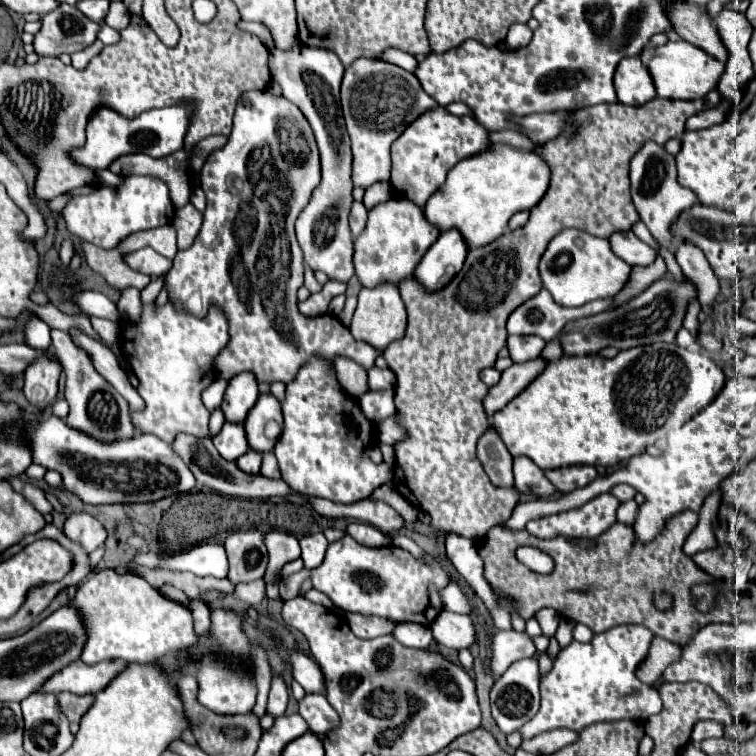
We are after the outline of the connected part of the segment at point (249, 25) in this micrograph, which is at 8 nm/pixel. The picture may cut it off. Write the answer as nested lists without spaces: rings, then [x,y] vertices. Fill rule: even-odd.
[[[240,20],[240,22],[238,22],[238,27],[241,30],[257,35],[267,48],[273,49],[275,47],[270,31],[265,25],[258,22]]]

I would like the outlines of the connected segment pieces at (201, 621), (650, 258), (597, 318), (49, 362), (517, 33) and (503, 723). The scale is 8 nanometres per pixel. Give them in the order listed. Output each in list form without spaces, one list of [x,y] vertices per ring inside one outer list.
[[[192,602],[190,612],[192,612],[192,618],[194,618],[194,632],[198,636],[206,634],[210,630],[210,610],[208,610],[208,606],[202,604],[202,602]]]
[[[628,230],[626,234],[612,234],[610,244],[612,244],[614,254],[620,256],[630,266],[650,266],[654,264],[656,254],[658,254],[656,248],[638,240],[632,230]]]
[[[666,278],[656,280],[644,292],[640,292],[638,296],[630,298],[628,302],[616,308],[608,308],[600,314],[568,322],[564,330],[558,334],[558,342],[564,354],[576,354],[576,356],[598,354],[606,346],[626,350],[654,342],[674,342],[674,336],[682,326],[688,302],[694,296],[696,296],[696,288],[690,282],[678,284],[676,280],[666,280]]]
[[[54,352],[36,358],[24,372],[24,396],[38,408],[46,408],[54,402],[58,392],[58,378],[62,364]]]
[[[512,24],[506,42],[516,50],[516,48],[526,46],[530,42],[530,38],[532,38],[532,30],[526,24]]]
[[[534,658],[514,662],[492,686],[490,690],[490,706],[492,716],[504,734],[512,734],[522,728],[530,718],[536,716],[540,710],[540,692],[538,692],[540,676],[538,676],[538,662]]]

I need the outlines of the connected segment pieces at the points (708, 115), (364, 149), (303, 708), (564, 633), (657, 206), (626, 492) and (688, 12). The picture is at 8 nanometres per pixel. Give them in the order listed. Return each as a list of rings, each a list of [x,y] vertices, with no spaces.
[[[722,99],[717,107],[704,110],[699,114],[688,118],[686,121],[686,131],[700,130],[716,124],[720,124],[726,119],[729,110],[729,102]]]
[[[356,58],[342,78],[342,112],[352,140],[354,184],[370,188],[374,182],[390,180],[390,144],[404,132],[418,114],[438,104],[422,90],[412,72],[394,64],[370,58]]]
[[[306,694],[306,698],[300,702],[300,714],[308,722],[310,730],[320,736],[340,726],[340,716],[328,704],[326,696],[320,694]]]
[[[560,620],[560,626],[558,626],[558,632],[556,632],[556,640],[560,644],[560,648],[566,648],[570,642],[572,642],[572,628],[574,628],[574,622],[566,622],[566,620]]]
[[[648,140],[644,146],[634,154],[630,162],[630,182],[632,182],[632,202],[642,218],[642,222],[648,226],[652,236],[662,244],[670,246],[672,234],[670,234],[670,224],[674,218],[682,212],[688,210],[690,206],[696,204],[696,194],[684,186],[678,184],[676,180],[676,162],[674,156],[664,150],[664,146]]]
[[[614,486],[614,488],[610,490],[610,494],[612,494],[612,496],[616,496],[620,502],[628,502],[628,500],[632,500],[632,498],[634,498],[636,490],[634,490],[632,486]]]
[[[674,2],[670,6],[670,20],[674,30],[684,40],[706,50],[706,54],[710,54],[718,62],[728,62],[728,50],[714,30],[712,18],[704,14],[702,6],[694,6],[690,2]]]

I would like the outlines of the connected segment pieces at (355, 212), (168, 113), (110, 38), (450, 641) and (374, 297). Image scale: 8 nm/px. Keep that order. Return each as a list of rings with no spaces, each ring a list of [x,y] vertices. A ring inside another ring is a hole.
[[[354,202],[354,206],[351,207],[349,215],[349,226],[354,238],[360,236],[360,232],[364,230],[366,226],[366,218],[368,218],[368,210],[362,202]]]
[[[192,100],[178,102],[176,106],[148,110],[134,120],[122,118],[114,110],[108,110],[108,108],[100,110],[98,108],[88,120],[86,144],[80,148],[74,148],[72,158],[80,166],[86,166],[86,168],[96,172],[96,170],[108,168],[110,162],[114,162],[114,158],[118,158],[122,154],[130,154],[130,152],[142,152],[142,154],[148,154],[152,158],[170,156],[176,150],[184,148],[184,136],[188,132],[188,126],[190,126],[190,120],[194,118],[194,114],[196,114],[196,104]]]
[[[102,24],[102,30],[100,30],[98,38],[100,38],[104,44],[116,44],[116,42],[120,40],[120,32],[116,32],[116,30],[112,30],[110,26]]]
[[[444,610],[434,620],[430,630],[432,630],[434,640],[446,648],[468,650],[476,642],[476,628],[474,628],[474,622],[470,616],[462,616],[462,614]]]
[[[382,282],[376,288],[362,288],[358,294],[358,308],[354,312],[350,332],[356,340],[366,340],[374,348],[384,350],[390,342],[402,338],[406,330],[406,308],[400,298],[398,286],[392,282]]]

